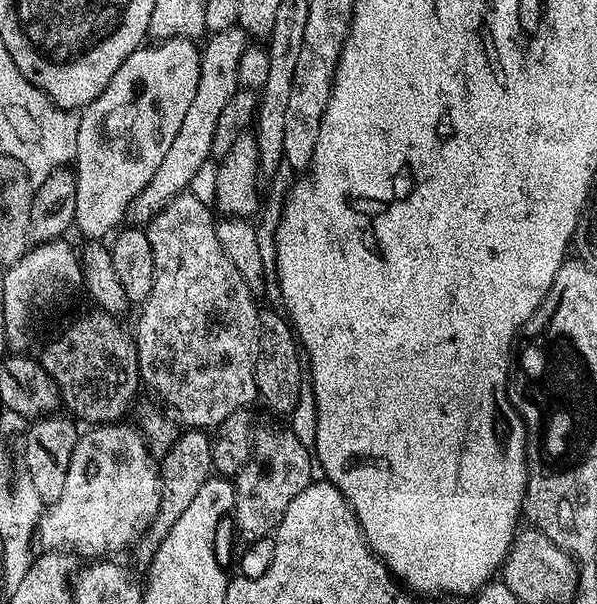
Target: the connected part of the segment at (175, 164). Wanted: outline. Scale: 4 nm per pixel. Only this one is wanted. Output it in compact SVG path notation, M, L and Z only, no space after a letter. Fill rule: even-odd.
M234 25L229 30L215 31L211 37L208 43L203 43L200 52L198 92L194 92L194 100L190 100L186 120L182 120L182 128L178 128L178 136L174 136L174 144L170 144L170 152L166 152L162 164L158 164L158 172L154 172L150 184L146 184L146 188L142 188L142 192L138 192L138 196L134 196L128 205L126 218L129 223L151 222L166 203L191 187L188 185L199 176L200 169L212 158L214 128L218 128L218 116L222 116L222 108L230 104L240 86L240 57L246 49L246 35L239 25Z

